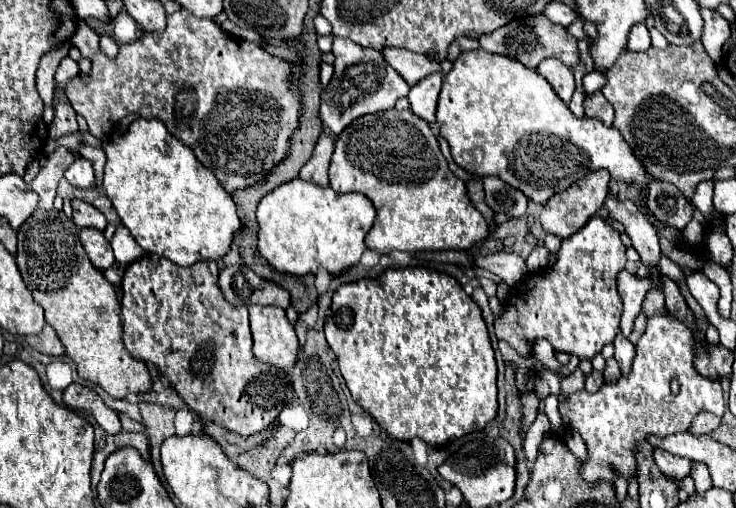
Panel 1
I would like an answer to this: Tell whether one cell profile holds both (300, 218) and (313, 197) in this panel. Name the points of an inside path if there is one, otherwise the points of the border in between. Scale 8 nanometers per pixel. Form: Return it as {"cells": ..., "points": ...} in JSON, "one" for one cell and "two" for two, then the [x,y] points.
{"cells":"one","points":[[305,208]]}

